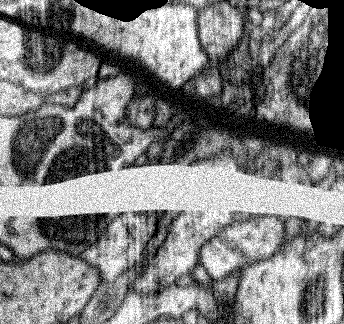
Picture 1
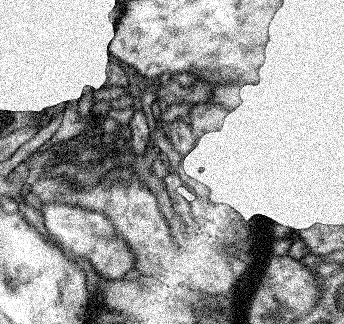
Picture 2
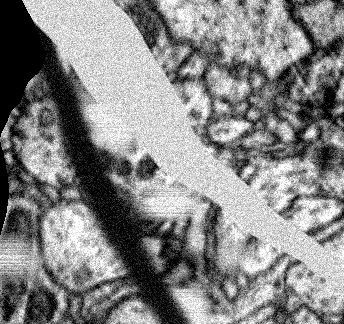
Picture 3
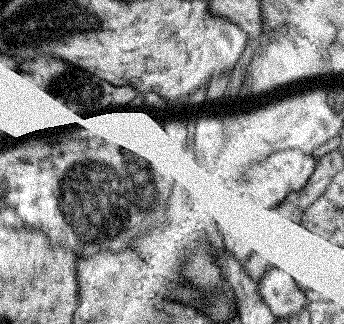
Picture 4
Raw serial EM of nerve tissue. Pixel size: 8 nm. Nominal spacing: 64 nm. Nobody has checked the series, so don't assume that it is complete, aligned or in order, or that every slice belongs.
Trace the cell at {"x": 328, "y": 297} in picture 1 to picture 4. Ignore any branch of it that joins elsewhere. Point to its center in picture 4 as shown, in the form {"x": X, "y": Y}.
{"x": 327, "y": 220}

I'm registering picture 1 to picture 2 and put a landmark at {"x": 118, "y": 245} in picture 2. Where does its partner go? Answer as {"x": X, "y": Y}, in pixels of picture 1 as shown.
{"x": 211, "y": 245}

